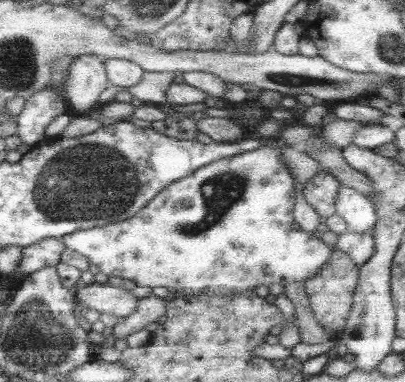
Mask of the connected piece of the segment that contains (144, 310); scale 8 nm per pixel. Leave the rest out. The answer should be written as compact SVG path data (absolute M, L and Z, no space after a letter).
M154 295L148 296L148 298L138 299L136 304L136 310L124 318L124 322L116 324L113 327L112 337L115 339L125 338L144 329L147 324L156 322L156 320L165 315L166 304L162 298L156 298Z

